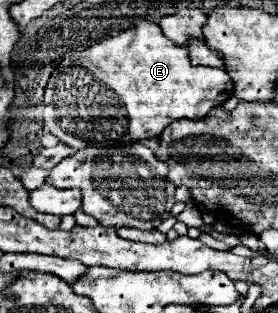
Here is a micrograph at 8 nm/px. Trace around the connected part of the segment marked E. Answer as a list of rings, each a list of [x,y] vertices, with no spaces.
[[[138,19],[136,25],[118,33],[118,37],[110,37],[106,41],[98,41],[84,49],[80,59],[76,61],[78,69],[86,69],[84,73],[92,81],[100,81],[100,85],[108,85],[116,97],[120,97],[120,109],[124,109],[124,141],[140,141],[158,137],[166,125],[176,119],[200,119],[206,117],[212,107],[222,105],[232,95],[232,79],[224,69],[212,67],[194,67],[190,65],[188,51],[184,45],[176,45],[168,37],[164,37],[158,23],[148,19]]]

